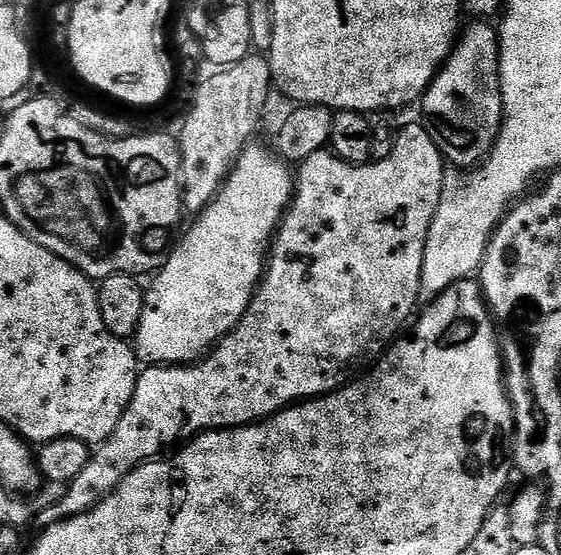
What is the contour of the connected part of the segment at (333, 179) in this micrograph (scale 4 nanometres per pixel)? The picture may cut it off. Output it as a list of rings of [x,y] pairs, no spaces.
[[[421,122],[407,125],[402,132],[400,129],[394,135],[391,154],[387,154],[387,158],[382,160],[373,160],[368,164],[348,164],[346,160],[334,156],[332,151],[326,150],[311,154],[311,158],[301,161],[295,172],[293,196],[289,202],[289,207],[286,208],[280,224],[277,225],[277,231],[273,234],[271,247],[267,253],[267,267],[261,277],[261,283],[257,285],[257,291],[253,293],[253,301],[250,302],[249,309],[243,314],[237,327],[229,335],[218,340],[212,351],[200,362],[194,362],[188,366],[149,366],[138,375],[135,394],[125,408],[125,412],[119,418],[115,430],[102,444],[98,444],[92,449],[87,466],[81,471],[79,478],[70,482],[64,497],[55,505],[47,506],[36,513],[35,524],[38,524],[38,529],[44,530],[55,522],[65,520],[68,516],[78,516],[88,512],[104,496],[108,496],[110,492],[115,491],[119,482],[123,478],[127,478],[127,474],[131,474],[131,470],[160,457],[162,455],[161,448],[175,443],[184,432],[197,434],[202,430],[242,428],[244,424],[255,424],[259,420],[274,416],[275,413],[291,404],[311,400],[315,396],[326,396],[328,392],[336,392],[338,388],[342,387],[350,379],[349,371],[368,354],[369,348],[373,352],[378,351],[377,353],[380,353],[398,335],[396,332],[405,323],[407,323],[406,325],[410,323],[411,317],[418,307],[417,300],[422,299],[421,275],[423,274],[425,243],[427,242],[429,227],[435,218],[435,210],[441,201],[441,191],[445,185],[446,171],[447,161],[445,157],[442,156],[436,142],[429,137],[429,131]]]

